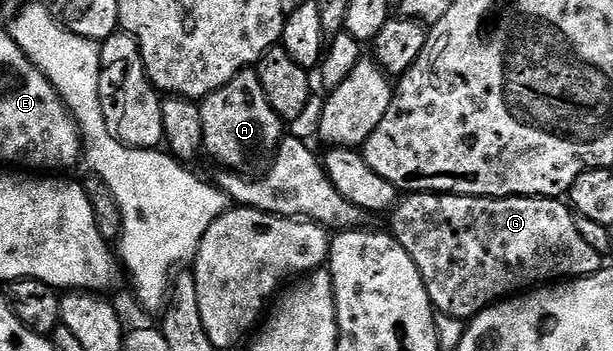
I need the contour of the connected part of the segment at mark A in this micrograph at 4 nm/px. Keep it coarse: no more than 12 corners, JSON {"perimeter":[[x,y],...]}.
{"perimeter":[[255,70],[204,98],[204,151],[252,177],[286,123]]}

